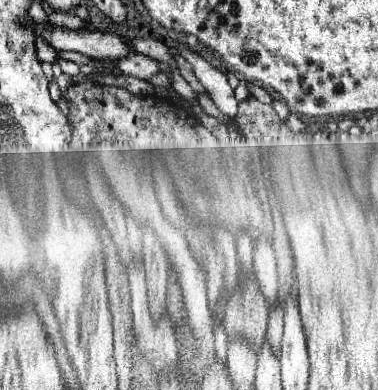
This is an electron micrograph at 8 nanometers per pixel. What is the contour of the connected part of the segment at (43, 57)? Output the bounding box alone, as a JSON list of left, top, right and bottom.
[34,39,58,63]

